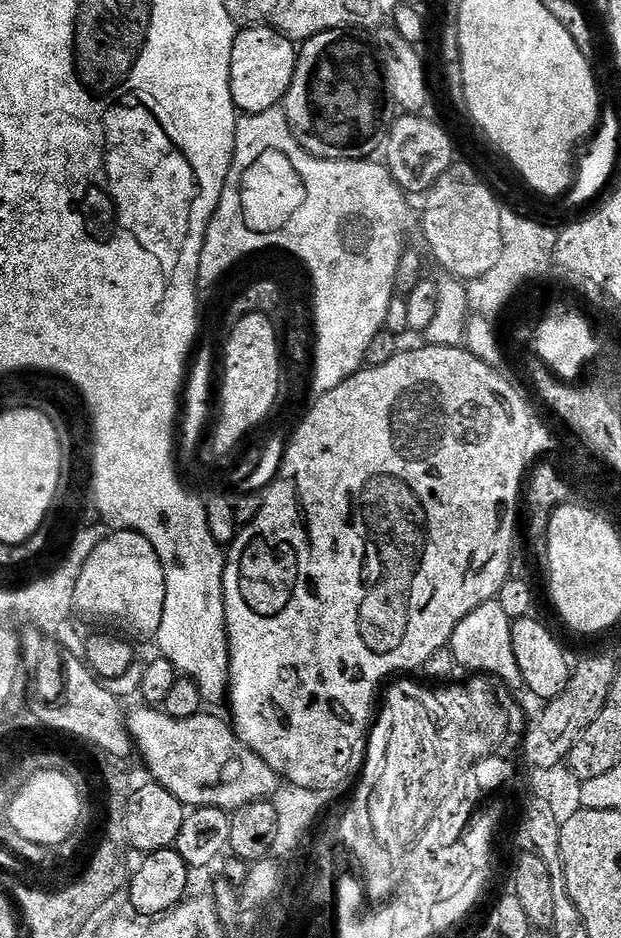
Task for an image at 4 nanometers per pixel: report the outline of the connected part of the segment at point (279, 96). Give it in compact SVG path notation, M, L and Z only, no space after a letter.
M248 26L244 29L237 31L234 42L230 62L230 90L241 113L265 112L277 107L290 90L298 48L287 35L271 26Z

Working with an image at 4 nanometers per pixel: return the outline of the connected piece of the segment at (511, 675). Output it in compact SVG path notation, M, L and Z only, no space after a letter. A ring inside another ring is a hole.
M497 599L488 600L476 607L455 627L449 640L449 648L457 667L480 670L482 672L479 673L500 678L499 681L511 691L518 692L520 688L522 690L525 685L523 670L513 652L511 630L512 619L506 616Z

